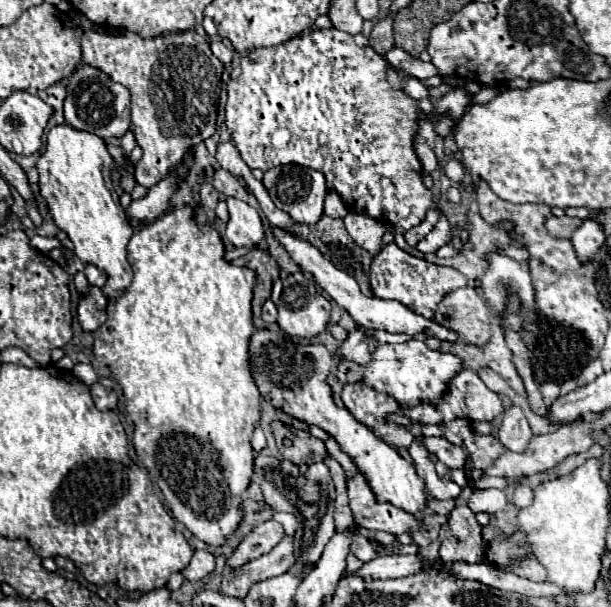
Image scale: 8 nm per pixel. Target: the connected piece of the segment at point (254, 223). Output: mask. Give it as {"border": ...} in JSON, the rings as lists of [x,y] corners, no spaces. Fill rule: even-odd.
{"border":[[[228,198],[230,220],[226,224],[226,240],[236,248],[254,248],[264,238],[264,224],[258,210],[238,198]]]}

